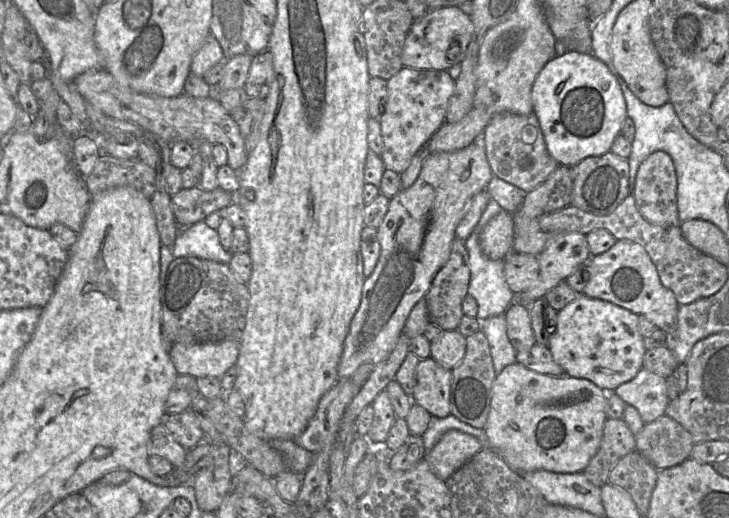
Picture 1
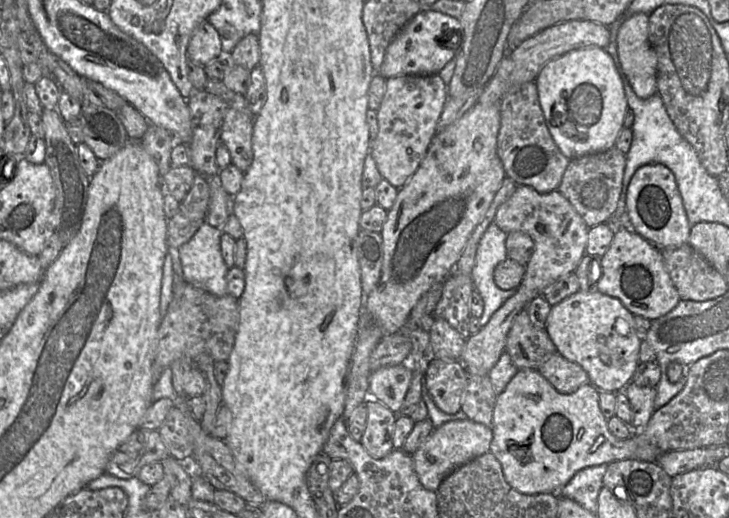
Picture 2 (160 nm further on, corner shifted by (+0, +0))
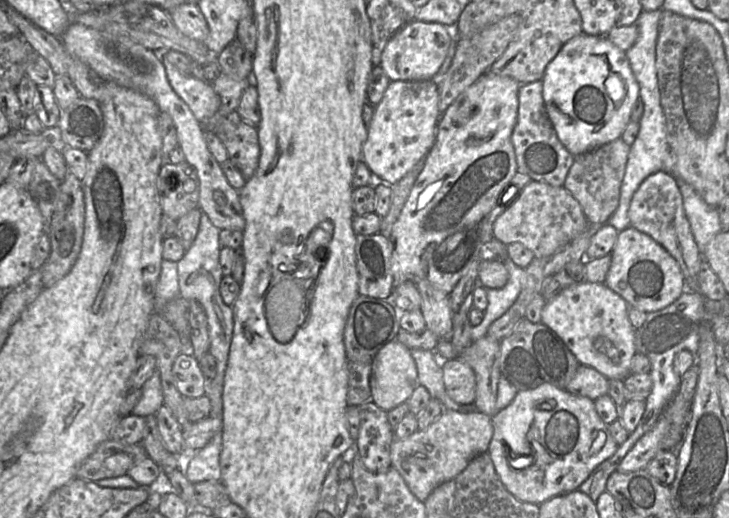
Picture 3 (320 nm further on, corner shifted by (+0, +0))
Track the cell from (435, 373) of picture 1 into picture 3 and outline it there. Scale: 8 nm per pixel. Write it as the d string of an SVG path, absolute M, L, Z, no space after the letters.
M462 359L442 361L443 381L447 395L457 404L473 404L476 398L474 370Z

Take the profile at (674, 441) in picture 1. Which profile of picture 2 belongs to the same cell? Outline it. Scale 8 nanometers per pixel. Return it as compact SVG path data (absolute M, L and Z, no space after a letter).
M519 369L514 377L505 387L504 391L497 395L495 407L493 410L493 420L492 420L492 431L493 437L490 444L490 453L492 453L495 458L500 462L502 466L502 471L507 483L523 494L539 494L539 493L557 493L564 485L566 485L572 477L580 470L597 466L601 464L610 464L616 460L622 459L634 459L642 460L647 462L657 462L658 458L662 455L662 451L657 446L654 439L647 437L642 431L633 431L633 434L626 439L616 438L608 429L607 419L601 412L599 406L599 390L590 383L580 386L575 392L570 394L562 394L558 392L549 381L543 377L535 369Z

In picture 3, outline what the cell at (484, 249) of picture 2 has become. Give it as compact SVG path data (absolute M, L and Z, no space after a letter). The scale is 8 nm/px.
M509 257L505 258L504 265L509 272L509 279L500 289L486 288L488 305L481 323L471 328L473 342L487 334L490 325L507 312L521 292L525 269L517 266Z

